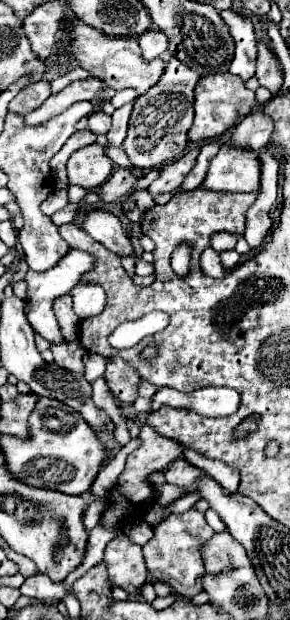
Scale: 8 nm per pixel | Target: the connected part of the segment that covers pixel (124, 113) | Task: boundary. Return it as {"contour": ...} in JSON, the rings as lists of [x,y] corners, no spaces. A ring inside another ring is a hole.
{"contour":[[[124,104],[122,108],[118,108],[118,110],[112,114],[112,128],[110,128],[110,132],[106,134],[106,136],[108,136],[108,142],[110,142],[112,146],[122,146],[122,142],[124,142],[124,138],[126,138],[126,130],[128,130],[130,112],[132,112],[132,104]]]}

